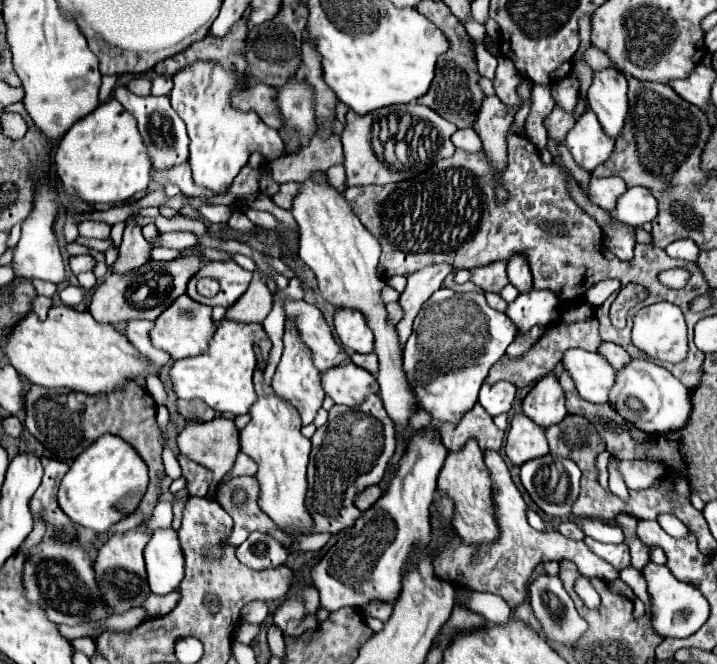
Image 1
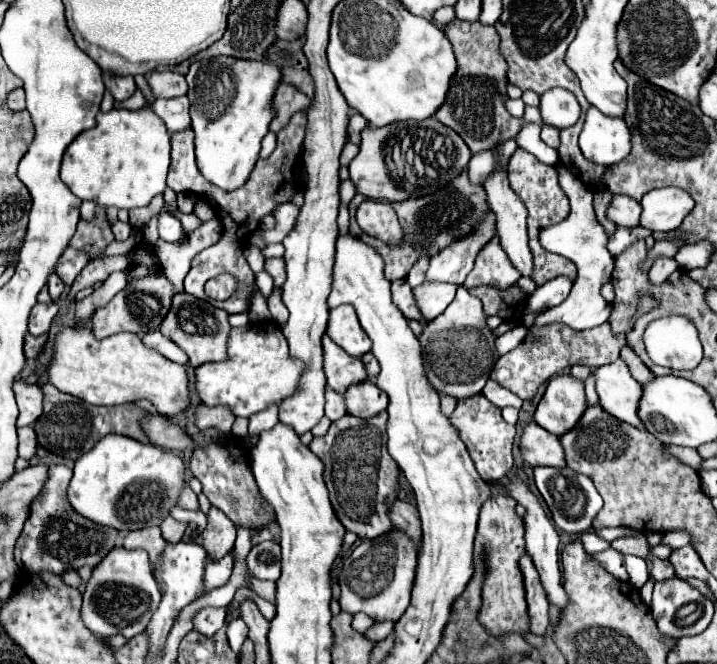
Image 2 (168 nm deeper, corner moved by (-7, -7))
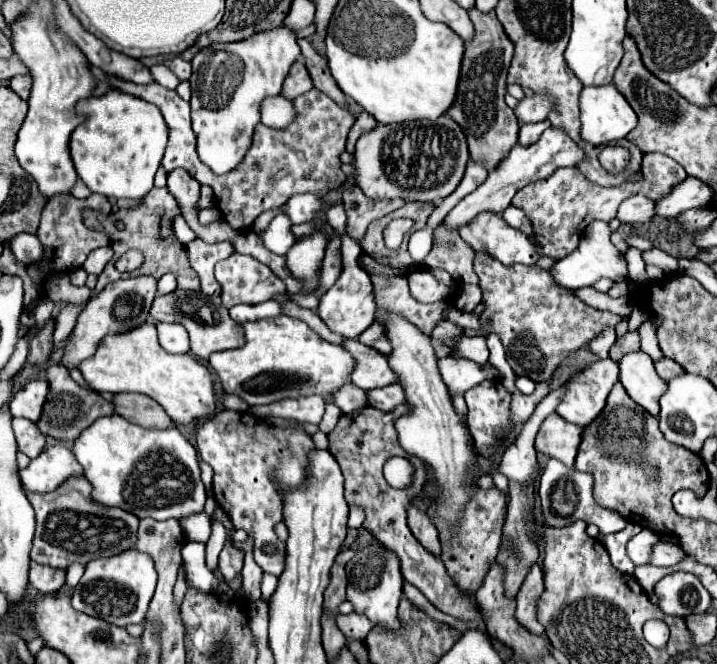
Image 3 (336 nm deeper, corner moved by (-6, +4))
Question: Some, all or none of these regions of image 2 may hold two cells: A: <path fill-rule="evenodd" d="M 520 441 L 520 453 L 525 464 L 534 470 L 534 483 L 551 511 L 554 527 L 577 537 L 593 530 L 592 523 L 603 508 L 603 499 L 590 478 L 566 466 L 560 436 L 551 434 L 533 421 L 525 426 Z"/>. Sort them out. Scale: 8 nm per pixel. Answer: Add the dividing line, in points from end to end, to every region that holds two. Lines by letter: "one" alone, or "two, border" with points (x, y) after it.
A: two, border (565, 467), (538, 465), (533, 468)

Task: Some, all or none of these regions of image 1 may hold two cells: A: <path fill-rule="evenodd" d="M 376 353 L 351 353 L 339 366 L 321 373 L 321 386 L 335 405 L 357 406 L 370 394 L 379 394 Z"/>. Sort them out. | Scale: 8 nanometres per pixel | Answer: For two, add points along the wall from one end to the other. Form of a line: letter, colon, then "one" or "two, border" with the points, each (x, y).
A: two, border (349, 359), (363, 367), (376, 375)

